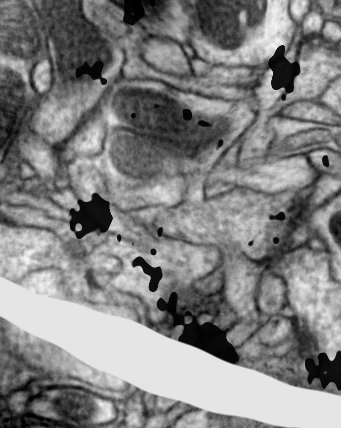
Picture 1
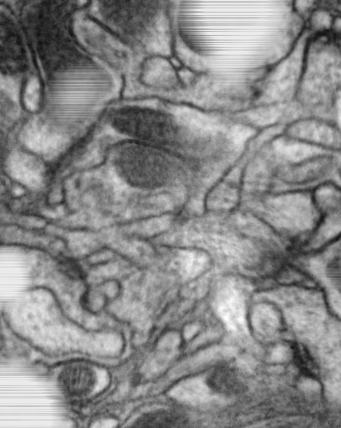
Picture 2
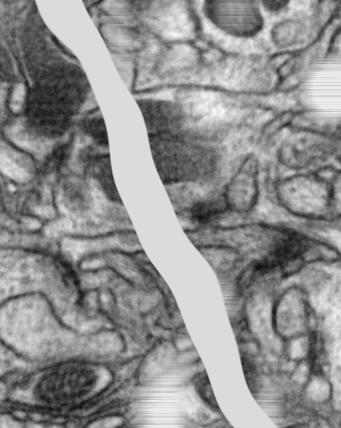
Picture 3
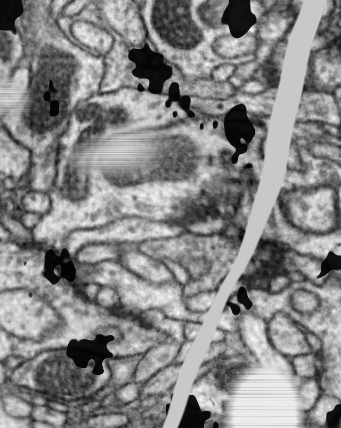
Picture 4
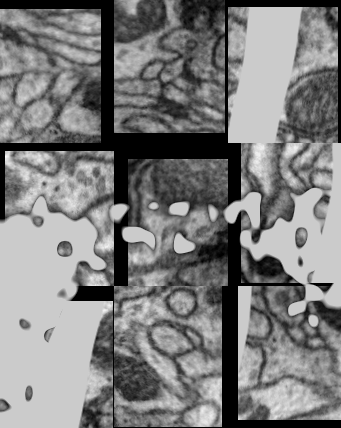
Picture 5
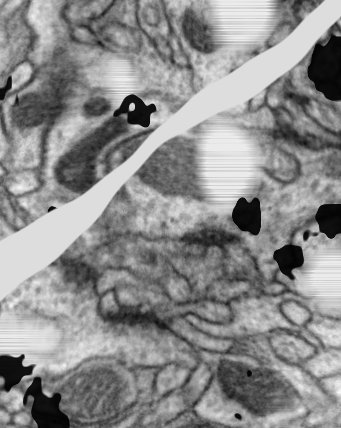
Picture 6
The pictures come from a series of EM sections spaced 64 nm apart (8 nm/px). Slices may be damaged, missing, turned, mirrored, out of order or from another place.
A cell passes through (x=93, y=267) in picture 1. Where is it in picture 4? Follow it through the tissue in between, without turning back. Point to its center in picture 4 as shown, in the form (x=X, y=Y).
(x=109, y=299)

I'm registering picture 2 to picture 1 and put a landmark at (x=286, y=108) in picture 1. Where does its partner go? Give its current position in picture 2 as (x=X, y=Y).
(x=294, y=125)

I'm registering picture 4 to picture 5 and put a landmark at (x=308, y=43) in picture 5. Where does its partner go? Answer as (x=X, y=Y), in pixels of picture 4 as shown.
(x=51, y=318)

